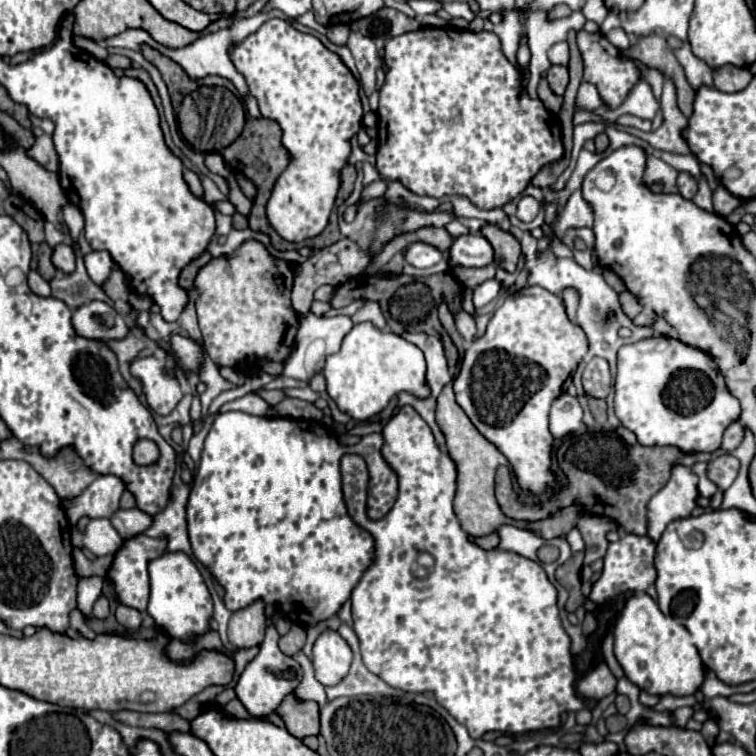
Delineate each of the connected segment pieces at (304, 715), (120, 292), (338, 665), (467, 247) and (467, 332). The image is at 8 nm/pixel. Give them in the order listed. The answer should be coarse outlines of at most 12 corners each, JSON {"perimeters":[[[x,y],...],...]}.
{"perimeters":[[[290,694],[280,704],[288,732],[320,732],[316,702]],[[112,268],[104,284],[108,298],[128,302],[126,276]],[[338,632],[318,636],[312,658],[318,682],[340,684],[352,650]],[[478,234],[454,240],[448,266],[484,268],[494,262],[490,242]],[[470,314],[456,316],[458,332],[466,342],[476,338],[476,324]]]}

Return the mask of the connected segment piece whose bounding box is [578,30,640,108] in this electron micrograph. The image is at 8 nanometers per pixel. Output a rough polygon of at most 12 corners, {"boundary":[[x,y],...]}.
{"boundary":[[580,30],[584,80],[606,104],[620,106],[640,80],[600,32]]}

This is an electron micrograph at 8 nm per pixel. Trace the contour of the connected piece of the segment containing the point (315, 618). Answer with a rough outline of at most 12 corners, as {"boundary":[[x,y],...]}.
{"boundary":[[218,414],[188,506],[194,556],[236,612],[336,616],[374,560],[346,510],[398,476],[382,436]]}

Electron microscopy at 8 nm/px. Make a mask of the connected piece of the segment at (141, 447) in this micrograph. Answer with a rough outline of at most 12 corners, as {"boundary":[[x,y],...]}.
{"boundary":[[152,440],[134,446],[134,462],[140,466],[156,464],[160,450]]}

